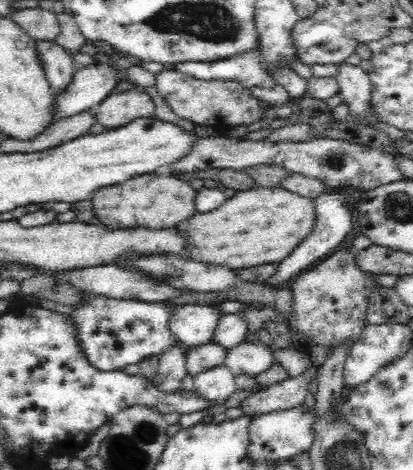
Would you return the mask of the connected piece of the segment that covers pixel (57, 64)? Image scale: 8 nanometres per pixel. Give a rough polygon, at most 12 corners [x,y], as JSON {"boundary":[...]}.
{"boundary":[[36,40],[51,90],[63,93],[75,70],[55,41]]}

